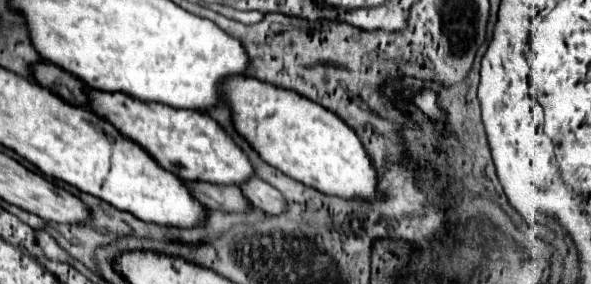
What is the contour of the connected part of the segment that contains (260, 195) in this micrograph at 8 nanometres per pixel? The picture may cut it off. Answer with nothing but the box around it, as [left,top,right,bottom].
[240,179,286,215]

